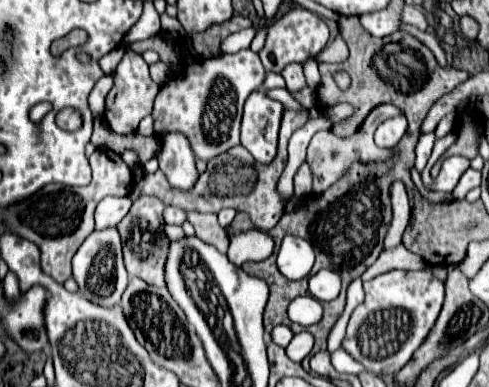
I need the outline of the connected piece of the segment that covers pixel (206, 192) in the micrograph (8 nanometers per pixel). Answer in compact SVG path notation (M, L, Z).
M284 109L282 125L280 125L278 157L270 165L254 161L254 157L248 153L248 149L244 145L236 145L236 147L230 147L226 153L210 159L206 163L206 171L200 173L200 177L192 189L176 189L166 181L166 175L162 171L156 171L142 181L142 191L146 195L158 197L164 205L174 205L174 207L180 207L184 211L218 213L220 209L232 207L236 211L248 213L252 223L258 229L268 231L284 215L284 197L278 191L278 179L280 179L280 175L286 167L286 161L288 161L288 141L296 129L300 129L308 123L308 119L310 119L308 109L302 109L302 111Z

